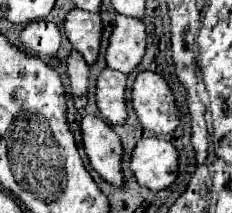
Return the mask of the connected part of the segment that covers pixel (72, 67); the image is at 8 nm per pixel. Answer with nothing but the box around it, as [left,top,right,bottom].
[66,49,90,107]

